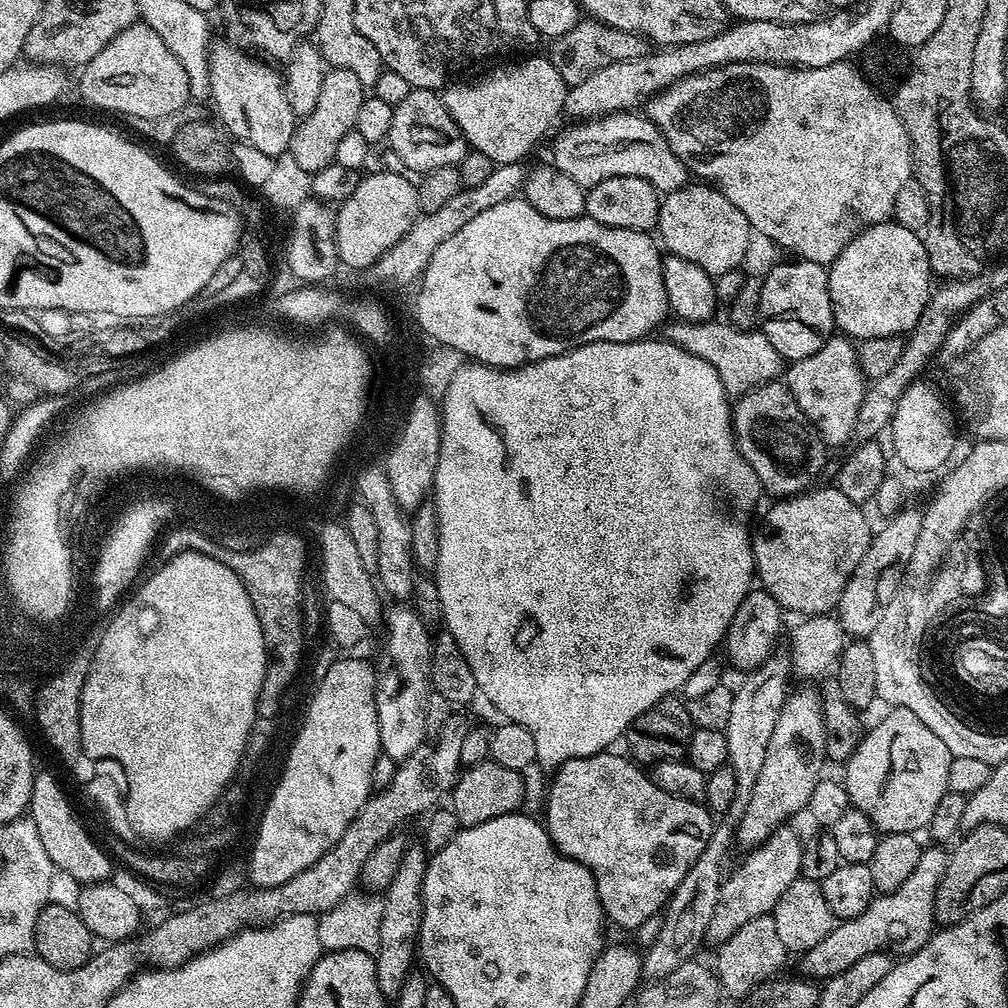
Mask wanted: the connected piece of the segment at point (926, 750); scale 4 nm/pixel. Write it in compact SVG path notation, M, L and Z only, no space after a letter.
M895 708L886 711L884 717L865 731L860 738L860 744L854 750L854 754L843 765L844 776L842 783L848 795L849 805L870 818L870 822L876 827L877 833L911 832L913 834L927 829L930 818L934 818L934 810L942 794L949 792L948 779L950 778L950 762L953 755L946 750L946 742L918 718L910 710Z

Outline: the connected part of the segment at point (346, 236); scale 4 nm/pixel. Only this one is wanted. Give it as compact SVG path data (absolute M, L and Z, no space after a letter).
M378 170L361 175L358 186L354 186L354 194L346 198L335 209L336 218L336 253L340 264L348 268L371 269L374 265L399 239L403 238L417 220L421 217L420 203L418 202L418 187L407 180L405 173L392 173Z

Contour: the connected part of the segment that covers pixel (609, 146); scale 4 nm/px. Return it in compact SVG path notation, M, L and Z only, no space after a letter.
M639 111L610 112L607 116L588 118L577 128L568 128L552 144L551 163L562 174L578 182L585 190L598 186L606 178L629 176L648 180L657 192L667 194L689 183L687 166L674 154L670 142L654 126L647 115Z

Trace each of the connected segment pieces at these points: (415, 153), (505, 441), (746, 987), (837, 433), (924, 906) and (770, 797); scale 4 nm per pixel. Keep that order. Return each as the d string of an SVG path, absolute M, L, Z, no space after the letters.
M413 88L403 102L398 102L386 144L394 154L398 154L405 169L415 174L438 170L451 164L459 165L460 159L470 151L468 139L462 134L458 122L450 118L450 110L446 110L443 99L430 88Z
M656 338L632 340L629 344L618 342L583 344L568 352L563 352L560 356L547 356L544 360L534 360L530 364L521 364L518 368L492 368L488 364L468 362L447 377L445 383L448 385L444 388L444 400L442 399L440 453L432 483L438 518L438 562L434 569L434 579L438 586L438 598L442 598L442 614L444 615L442 624L450 634L454 634L454 642L458 642L462 654L466 654L466 662L470 662L470 670L474 670L474 682L479 695L485 696L504 715L501 717L505 721L518 726L526 726L526 730L530 730L536 747L536 764L549 770L559 768L567 760L596 756L600 752L611 749L612 743L619 736L621 739L627 733L628 727L634 722L634 718L638 718L638 714L650 710L659 700L679 693L684 687L686 678L690 678L690 674L694 674L694 670L698 670L702 662L710 659L715 653L712 652L715 648L719 649L723 645L724 635L728 633L728 627L734 618L734 610L742 606L742 598L746 598L746 594L754 588L756 559L752 557L752 536L730 513L723 512L719 504L720 496L725 496L726 499L737 500L742 507L748 508L759 496L762 496L762 489L754 470L736 449L736 434L732 430L732 408L729 394L722 386L722 378L718 378L718 370L714 370L710 362L702 362L702 358L694 358L694 354L682 350L676 344L669 344L663 338L652 339Z
M771 914L753 918L751 922L746 922L746 926L734 930L734 934L730 934L730 938L719 945L715 952L714 971L720 979L723 995L737 998L749 996L758 985L773 979L781 971L779 968L783 966L784 959L789 959L790 956L788 949L784 948L778 939L778 930L774 927Z
M840 334L828 337L822 350L814 350L810 358L793 360L783 373L783 383L788 385L794 402L806 414L813 428L819 432L825 445L844 444L853 439L858 422L858 410L866 391L866 377L860 371L857 345Z
M925 847L921 851L918 866L914 866L914 874L910 874L910 878L906 878L906 882L902 882L898 890L873 895L870 906L866 906L866 910L862 910L858 918L837 922L830 934L826 934L826 938L818 942L818 946L810 946L810 950L802 953L799 957L799 971L805 977L823 982L829 976L846 970L846 966L854 966L854 962L858 962L858 958L866 958L866 954L885 950L911 954L926 946L937 927L934 894L938 890L938 882L942 882L942 874L946 870L949 858L949 853L943 847L931 847Z
M800 688L789 691L782 710L778 710L778 722L774 722L774 734L770 734L770 746L766 746L766 759L758 782L748 796L746 810L738 818L734 828L734 840L744 850L757 848L795 812L803 813L810 802L814 786L822 778L826 757L826 730L824 729L825 697L816 688Z

